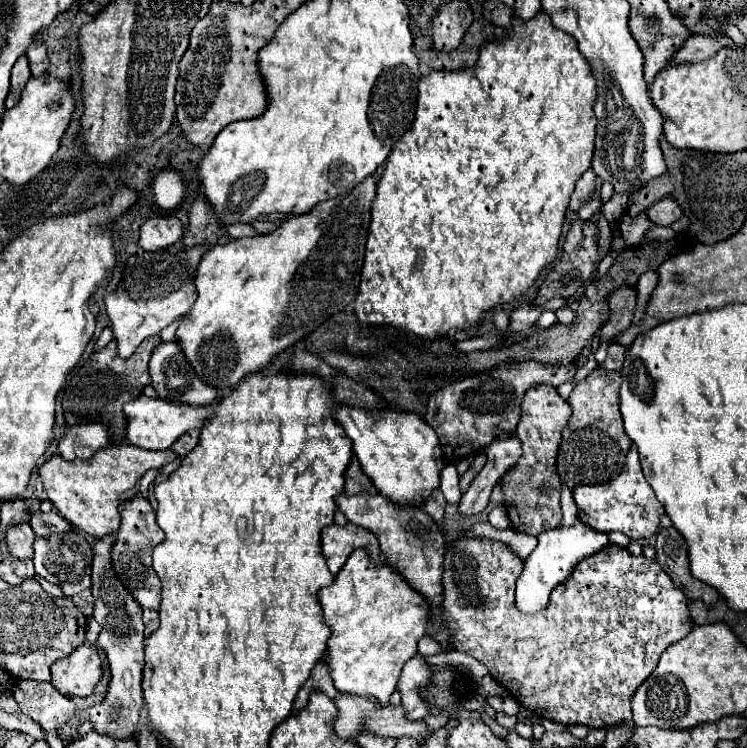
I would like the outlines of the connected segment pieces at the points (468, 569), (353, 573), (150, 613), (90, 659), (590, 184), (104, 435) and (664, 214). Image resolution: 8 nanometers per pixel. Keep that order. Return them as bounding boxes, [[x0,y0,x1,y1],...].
[[443,537,691,729],[317,549,427,705],[143,609,159,637],[53,643,101,697],[569,169,595,211],[57,423,109,461],[647,197,683,225]]

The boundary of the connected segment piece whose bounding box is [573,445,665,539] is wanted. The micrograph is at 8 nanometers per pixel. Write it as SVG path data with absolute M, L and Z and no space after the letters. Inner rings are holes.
M633 445L631 451L627 453L625 467L621 475L617 475L613 481L603 483L603 485L581 485L575 487L573 497L579 507L579 519L587 523L589 527L611 533L611 531L621 531L629 539L649 539L651 535L657 533L659 529L659 517L665 513L663 505L657 501L653 489L645 481L641 473L641 463L639 463L639 453L637 447Z

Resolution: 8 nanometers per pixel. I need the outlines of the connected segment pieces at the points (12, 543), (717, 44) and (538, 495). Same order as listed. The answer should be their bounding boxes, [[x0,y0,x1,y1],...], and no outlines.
[[5,523,35,559],[669,35,729,65],[501,385,571,535]]

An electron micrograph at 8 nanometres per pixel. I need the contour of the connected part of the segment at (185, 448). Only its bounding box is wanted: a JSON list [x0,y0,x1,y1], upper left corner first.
[171,429,199,457]

